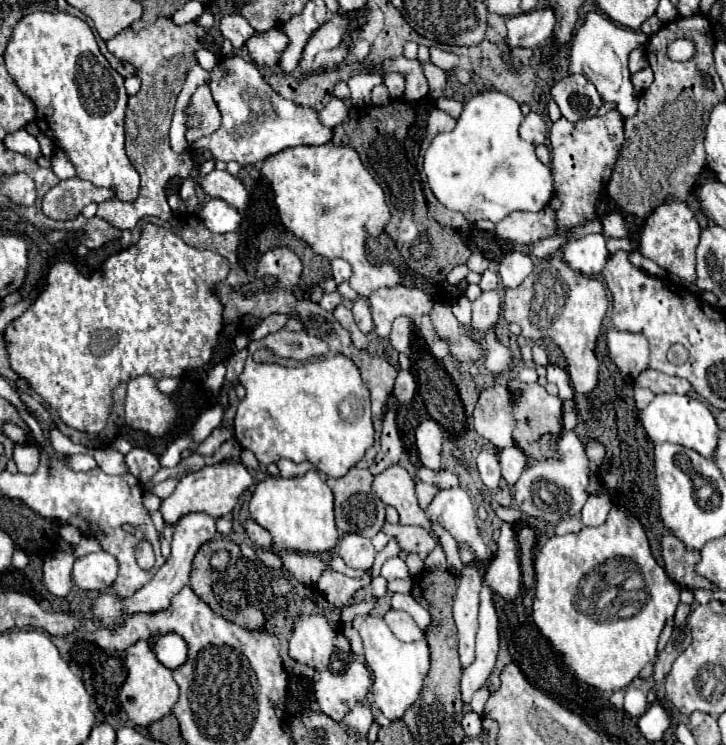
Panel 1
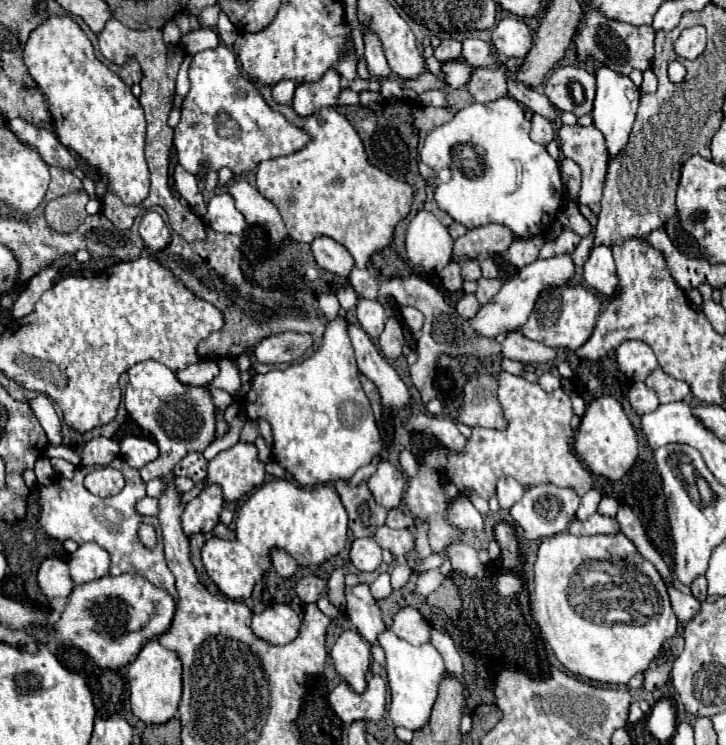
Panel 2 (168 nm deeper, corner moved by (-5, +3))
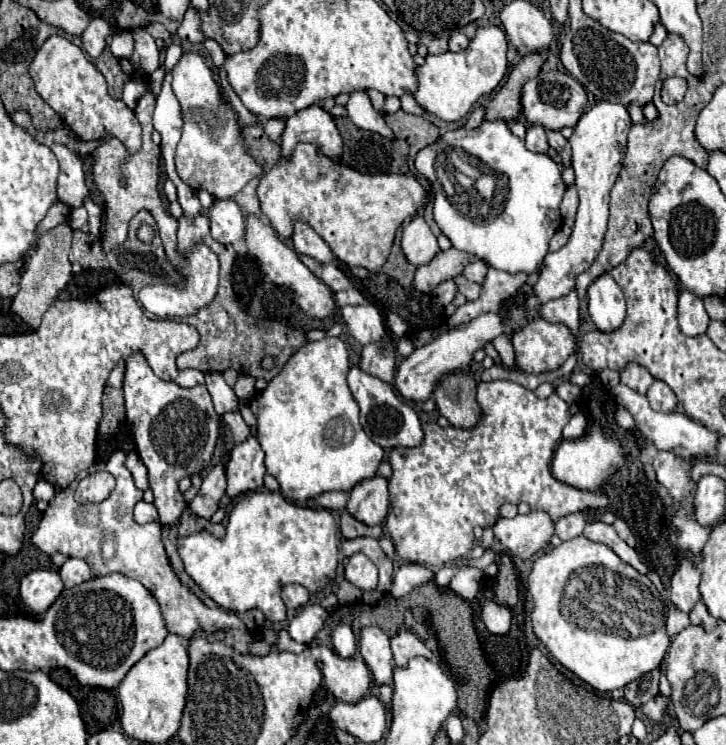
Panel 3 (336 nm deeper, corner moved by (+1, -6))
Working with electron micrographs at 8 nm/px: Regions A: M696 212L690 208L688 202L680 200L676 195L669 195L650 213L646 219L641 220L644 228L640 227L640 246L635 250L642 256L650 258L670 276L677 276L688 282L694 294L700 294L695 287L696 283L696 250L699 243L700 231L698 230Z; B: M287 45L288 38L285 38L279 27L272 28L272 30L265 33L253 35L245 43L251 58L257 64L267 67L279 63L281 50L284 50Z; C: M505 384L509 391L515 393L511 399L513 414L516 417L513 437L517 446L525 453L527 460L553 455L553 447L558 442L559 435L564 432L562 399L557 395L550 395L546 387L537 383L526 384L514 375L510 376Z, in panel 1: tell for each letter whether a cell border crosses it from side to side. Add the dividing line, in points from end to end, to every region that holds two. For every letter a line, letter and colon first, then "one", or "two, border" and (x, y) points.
A: one
B: one
C: one

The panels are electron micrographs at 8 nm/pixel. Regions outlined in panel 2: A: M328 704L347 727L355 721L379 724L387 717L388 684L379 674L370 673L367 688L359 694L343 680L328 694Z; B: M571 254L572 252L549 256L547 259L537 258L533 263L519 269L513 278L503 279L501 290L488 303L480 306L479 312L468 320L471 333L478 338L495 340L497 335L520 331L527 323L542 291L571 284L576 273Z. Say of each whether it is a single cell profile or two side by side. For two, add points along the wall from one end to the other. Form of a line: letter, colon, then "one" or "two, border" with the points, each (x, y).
A: one
B: one

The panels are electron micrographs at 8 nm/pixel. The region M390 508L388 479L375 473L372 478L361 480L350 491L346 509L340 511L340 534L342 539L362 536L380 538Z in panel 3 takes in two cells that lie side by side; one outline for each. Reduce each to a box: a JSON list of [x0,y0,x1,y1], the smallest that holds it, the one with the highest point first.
[[346,473,390,526],[340,509,385,539]]

